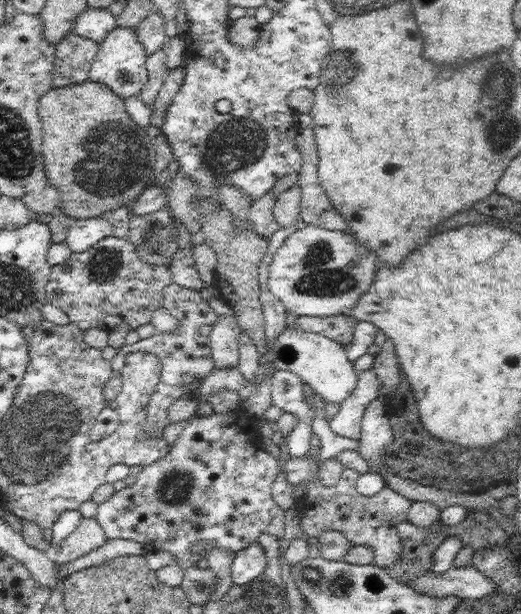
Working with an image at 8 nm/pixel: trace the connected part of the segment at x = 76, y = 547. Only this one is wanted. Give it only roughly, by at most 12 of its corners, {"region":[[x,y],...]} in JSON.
{"region":[[94,518],[59,544],[56,565],[66,565],[100,548],[104,529]]}

